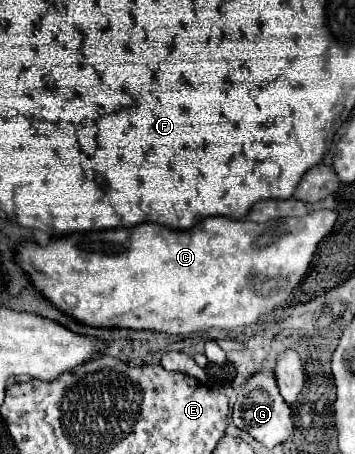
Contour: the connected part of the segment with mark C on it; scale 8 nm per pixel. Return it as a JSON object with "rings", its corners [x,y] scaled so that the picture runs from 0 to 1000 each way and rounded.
{"rings":[[[885,463],[845,480],[783,480],[738,493],[699,480],[648,485],[637,476],[603,476],[524,511],[456,502],[445,493],[389,493],[372,502],[287,511],[208,511],[146,529],[130,546],[107,537],[62,537],[45,573],[135,661],[192,696],[254,718],[332,718],[468,736],[575,731],[586,722],[659,727],[715,714],[738,692],[766,687],[811,661],[862,608],[868,586],[885,573],[885,546],[907,533],[901,524],[918,524],[935,511],[946,480],[946,463]]]}

